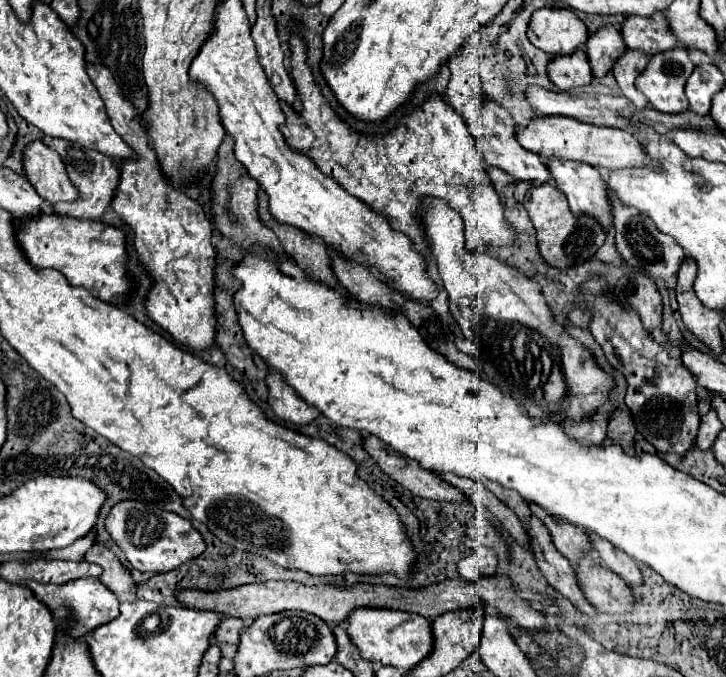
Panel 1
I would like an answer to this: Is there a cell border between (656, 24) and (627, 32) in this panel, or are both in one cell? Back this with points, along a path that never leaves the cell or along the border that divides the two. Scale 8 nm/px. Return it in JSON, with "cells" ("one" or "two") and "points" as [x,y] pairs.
{"cells":"one","points":[[629,25]]}

